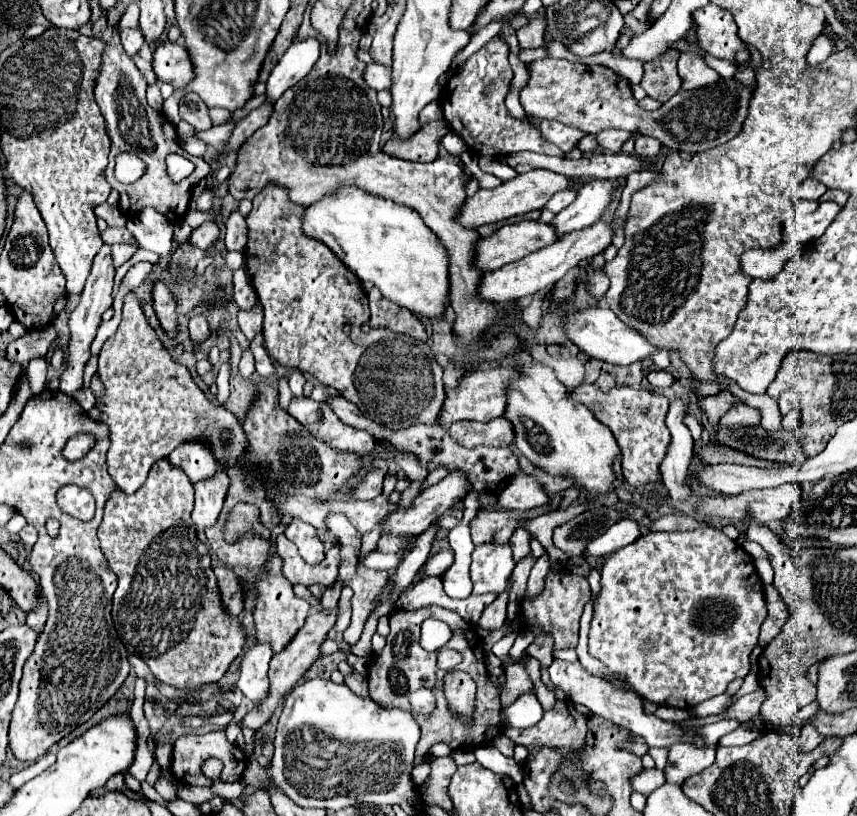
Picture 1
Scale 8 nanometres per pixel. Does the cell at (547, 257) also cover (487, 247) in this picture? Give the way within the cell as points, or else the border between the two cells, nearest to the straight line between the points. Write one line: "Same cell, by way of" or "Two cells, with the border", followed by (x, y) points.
Two cells, with the border (497, 269), (510, 264), (510, 262), (517, 262), (519, 259), (525, 258), (558, 241)

